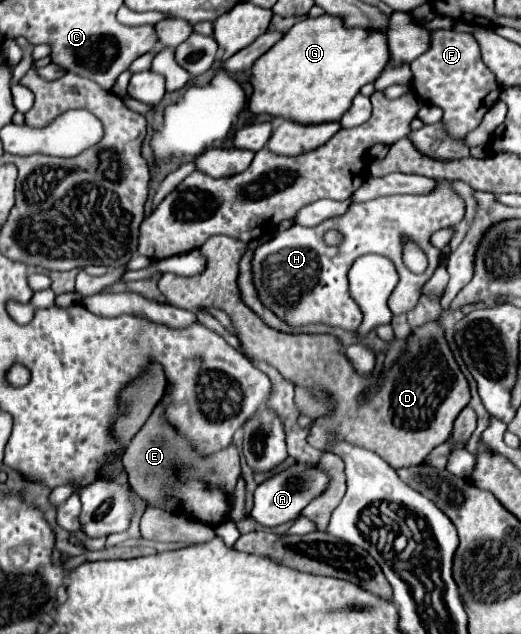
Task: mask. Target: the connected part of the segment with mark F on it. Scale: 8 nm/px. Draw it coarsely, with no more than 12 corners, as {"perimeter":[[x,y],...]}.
{"perimeter":[[432,30],[410,64],[418,98],[464,138],[500,86],[472,34]]}

